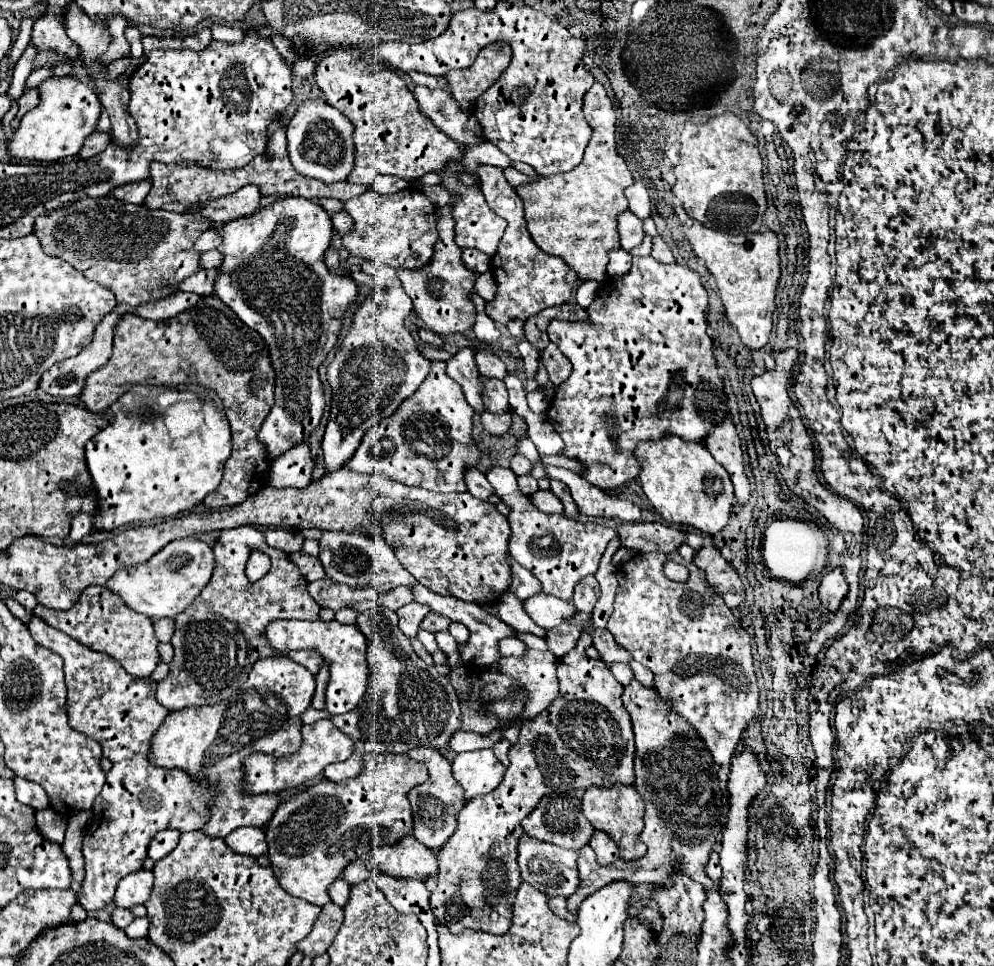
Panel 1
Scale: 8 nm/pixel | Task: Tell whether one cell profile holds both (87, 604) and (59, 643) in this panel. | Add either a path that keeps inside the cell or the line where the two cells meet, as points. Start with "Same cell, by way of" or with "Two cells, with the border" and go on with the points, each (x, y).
Two cells, with the border (33, 614), (42, 618), (48, 625), (63, 631), (72, 639), (76, 639), (83, 646), (89, 647), (92, 651), (111, 655), (115, 660)

